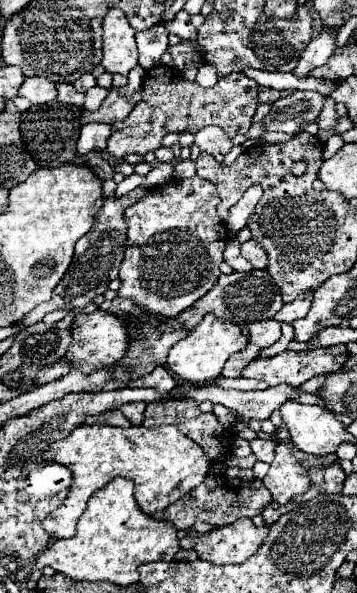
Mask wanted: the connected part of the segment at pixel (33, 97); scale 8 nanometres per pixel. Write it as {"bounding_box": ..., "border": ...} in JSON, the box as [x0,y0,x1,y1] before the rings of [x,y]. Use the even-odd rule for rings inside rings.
{"bounding_box":[18,78,56,104],"border":[[[26,78],[18,94],[30,104],[48,104],[56,98],[56,84],[46,78]]]}

